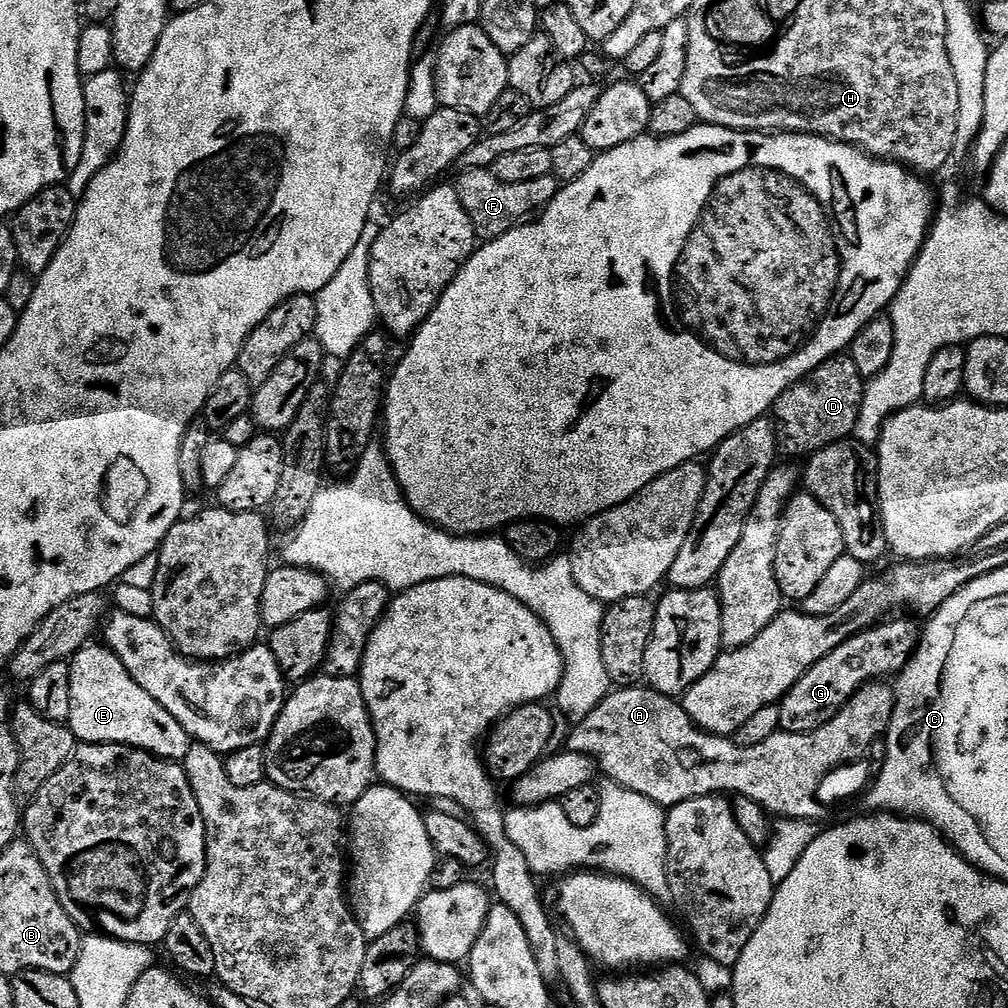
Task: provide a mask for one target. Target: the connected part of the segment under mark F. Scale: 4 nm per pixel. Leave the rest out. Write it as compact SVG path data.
M470 168L459 174L461 176L454 180L456 193L474 226L477 237L484 242L496 240L525 218L531 217L537 210L543 209L556 197L558 191L558 181L553 175L534 178L530 182L511 184L502 182L487 168Z

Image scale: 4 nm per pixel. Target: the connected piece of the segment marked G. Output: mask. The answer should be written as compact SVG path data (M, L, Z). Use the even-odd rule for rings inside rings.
M888 618L856 633L842 646L830 650L784 695L780 701L780 726L785 732L812 732L818 726L830 722L842 706L863 684L883 681L895 677L907 666L908 659L920 643L921 629L912 620Z

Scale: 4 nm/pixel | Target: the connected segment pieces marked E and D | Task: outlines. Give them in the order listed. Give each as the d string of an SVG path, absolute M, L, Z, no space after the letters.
M89 642L68 664L70 670L70 718L67 726L80 744L129 744L162 760L183 761L190 747L186 730L122 666L103 643Z
M848 354L832 356L813 372L807 372L796 384L791 384L770 409L779 451L783 455L785 452L788 456L807 458L834 442L849 439L856 431L865 387L865 377Z

